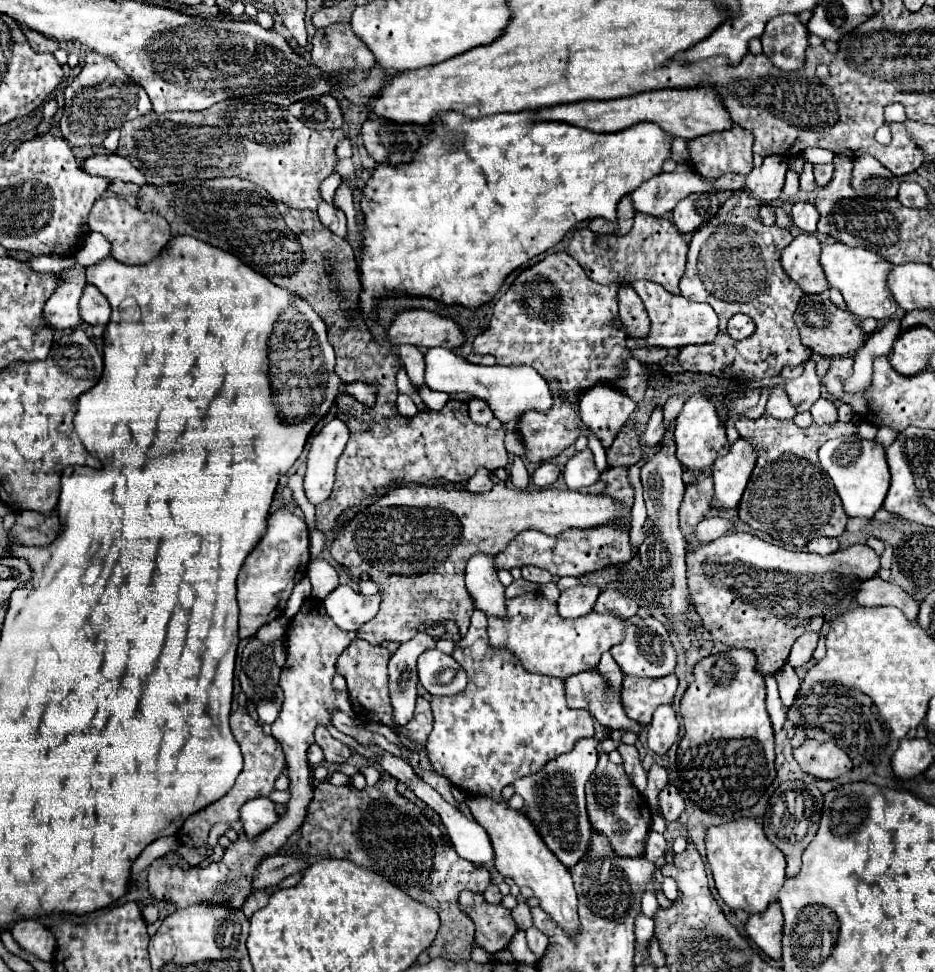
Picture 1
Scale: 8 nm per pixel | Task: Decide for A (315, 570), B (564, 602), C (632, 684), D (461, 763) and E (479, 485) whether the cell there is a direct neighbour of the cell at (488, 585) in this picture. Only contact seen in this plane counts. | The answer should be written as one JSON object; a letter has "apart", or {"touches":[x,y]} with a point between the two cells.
{"A":"apart","B":"apart","C":"apart","D":{"touches":[481,610]},"E":"apart"}

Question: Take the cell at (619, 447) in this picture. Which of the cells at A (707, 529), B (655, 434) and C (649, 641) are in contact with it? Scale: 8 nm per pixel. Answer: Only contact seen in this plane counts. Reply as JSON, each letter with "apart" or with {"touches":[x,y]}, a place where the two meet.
{"A":"apart","B":{"touches":[640,442]},"C":"apart"}

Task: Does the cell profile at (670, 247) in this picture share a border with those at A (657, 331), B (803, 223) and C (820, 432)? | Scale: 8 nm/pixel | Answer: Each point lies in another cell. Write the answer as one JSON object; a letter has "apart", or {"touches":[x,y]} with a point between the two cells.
{"A":{"touches":[657,284]},"B":"apart","C":"apart"}

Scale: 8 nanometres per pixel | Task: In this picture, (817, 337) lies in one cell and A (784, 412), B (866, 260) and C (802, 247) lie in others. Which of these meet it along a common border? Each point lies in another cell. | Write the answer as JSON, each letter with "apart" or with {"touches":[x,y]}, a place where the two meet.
{"A":"apart","B":{"touches":[853,314]},"C":{"touches":[815,293]}}

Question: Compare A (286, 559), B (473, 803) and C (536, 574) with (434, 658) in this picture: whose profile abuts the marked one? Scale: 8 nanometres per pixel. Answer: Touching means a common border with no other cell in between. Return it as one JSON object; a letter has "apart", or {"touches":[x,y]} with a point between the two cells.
{"A":"apart","B":"apart","C":"apart"}

